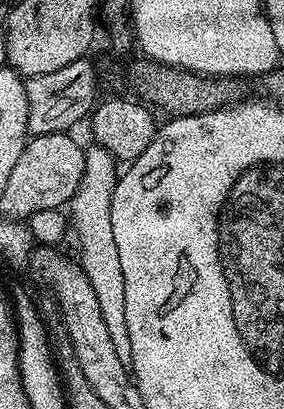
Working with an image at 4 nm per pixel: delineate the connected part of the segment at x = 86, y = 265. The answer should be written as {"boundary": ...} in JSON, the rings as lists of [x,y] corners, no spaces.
{"boundary":[[[96,145],[90,146],[85,153],[83,181],[69,198],[67,215],[71,220],[72,234],[77,234],[77,243],[81,246],[78,263],[95,291],[103,321],[110,331],[118,360],[125,367],[132,366],[131,339],[126,323],[126,289],[124,288],[123,269],[119,260],[119,249],[115,249],[115,233],[111,229],[111,197],[119,178],[119,163],[107,149]]]}

